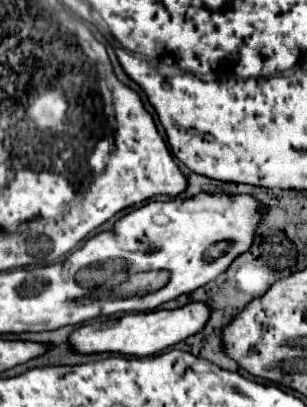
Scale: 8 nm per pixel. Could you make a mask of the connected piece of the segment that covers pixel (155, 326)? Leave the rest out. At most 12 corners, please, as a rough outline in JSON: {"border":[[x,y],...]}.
{"border":[[212,308],[94,320],[70,336],[80,354],[150,356],[206,326]]}

